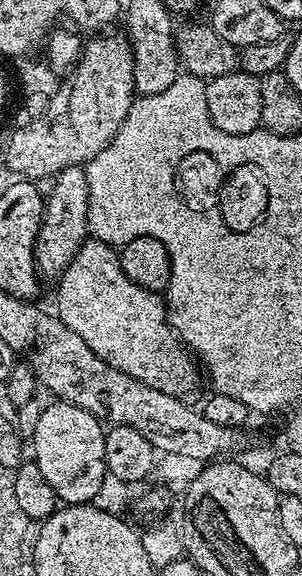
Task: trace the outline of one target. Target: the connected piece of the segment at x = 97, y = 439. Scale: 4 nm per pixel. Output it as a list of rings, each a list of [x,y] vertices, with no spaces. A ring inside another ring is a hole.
[[[52,402],[50,406],[44,406],[41,410],[41,418],[38,419],[37,429],[30,439],[30,452],[34,455],[34,463],[38,470],[42,470],[42,475],[46,477],[46,482],[54,486],[54,494],[57,501],[65,505],[87,504],[95,501],[95,496],[99,494],[100,487],[106,481],[108,467],[104,461],[104,433],[105,425],[96,419],[94,414],[82,410],[73,404],[63,402]]]

